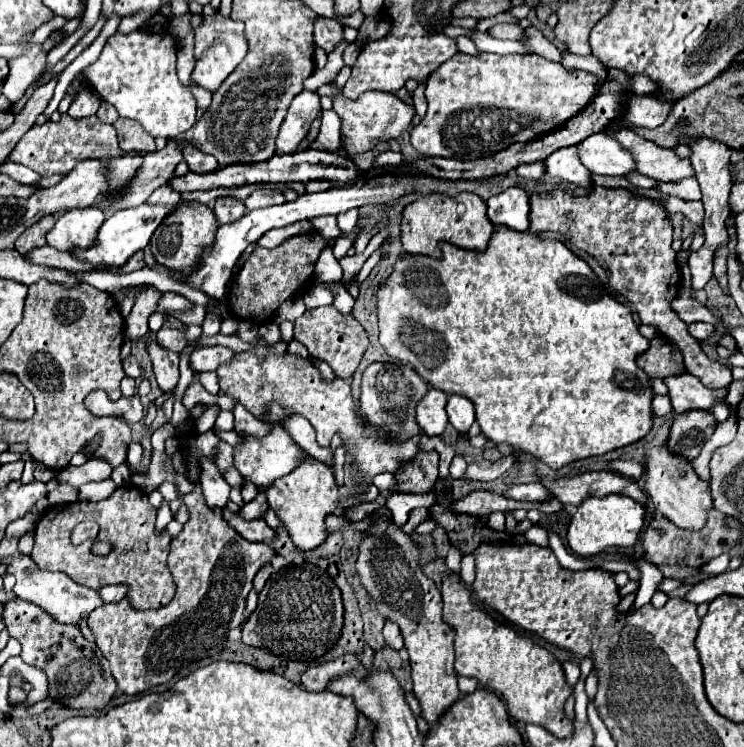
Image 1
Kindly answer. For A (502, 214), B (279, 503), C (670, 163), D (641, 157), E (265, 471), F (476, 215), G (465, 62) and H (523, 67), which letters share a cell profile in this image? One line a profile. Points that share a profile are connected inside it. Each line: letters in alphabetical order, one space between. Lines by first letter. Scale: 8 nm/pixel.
A
B
C D
E
F
G H

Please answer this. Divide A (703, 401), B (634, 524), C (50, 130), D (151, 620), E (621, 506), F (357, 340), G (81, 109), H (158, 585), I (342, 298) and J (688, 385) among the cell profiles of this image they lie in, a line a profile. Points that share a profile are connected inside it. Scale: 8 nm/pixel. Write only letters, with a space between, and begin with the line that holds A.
A J
B E
C
D
F
G
H
I

